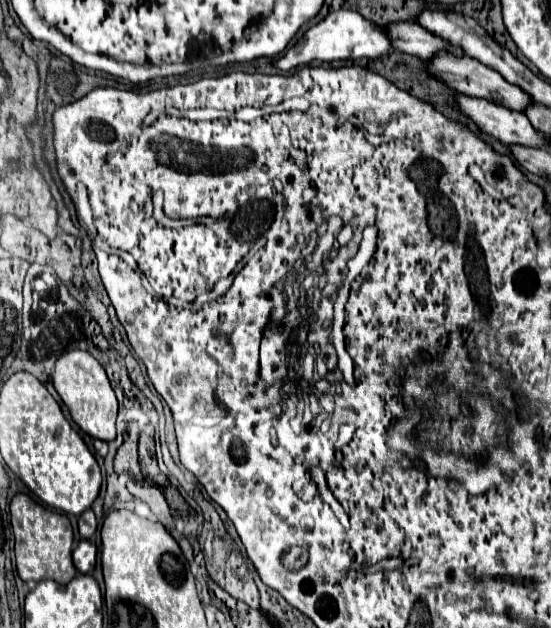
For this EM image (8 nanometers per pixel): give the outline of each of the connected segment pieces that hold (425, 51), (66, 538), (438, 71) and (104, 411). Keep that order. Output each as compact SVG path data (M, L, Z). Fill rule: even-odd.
M400 22L400 24L390 24L390 38L392 46L396 52L406 52L406 54L416 54L424 60L432 58L438 52L450 52L450 54L462 54L462 50L448 40L428 32L416 22Z
M16 494L10 502L12 528L16 538L16 570L24 582L42 582L54 580L60 584L68 584L76 576L76 568L72 564L72 524L62 512L54 512L44 504L36 502L28 494Z
M432 58L430 74L438 76L440 80L444 80L450 88L458 90L460 94L484 98L484 100L490 100L490 102L494 102L494 104L498 104L498 106L516 110L516 112L524 112L524 110L532 104L532 98L530 98L528 92L524 92L524 90L522 90L520 86L516 86L516 84L506 82L500 72L496 72L494 68L484 66L484 64L478 62L478 60L470 60L470 58Z
M80 350L62 354L52 372L52 382L54 382L54 388L60 394L62 402L70 410L72 420L88 436L106 440L106 442L116 438L114 422L116 422L116 414L118 414L118 400L116 400L116 394L110 386L110 380L106 376L104 368L100 366L100 362L94 356L90 356L88 352L80 352Z

